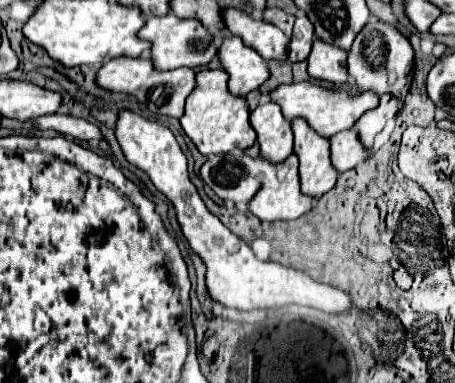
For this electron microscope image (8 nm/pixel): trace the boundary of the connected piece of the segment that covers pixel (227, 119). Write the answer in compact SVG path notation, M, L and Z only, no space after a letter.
M203 68L197 72L197 88L187 98L185 114L181 118L181 126L185 134L193 140L197 150L207 154L227 154L235 148L247 150L255 144L257 134L249 122L249 104L243 96L235 96L227 88L229 74L225 70L209 70Z

